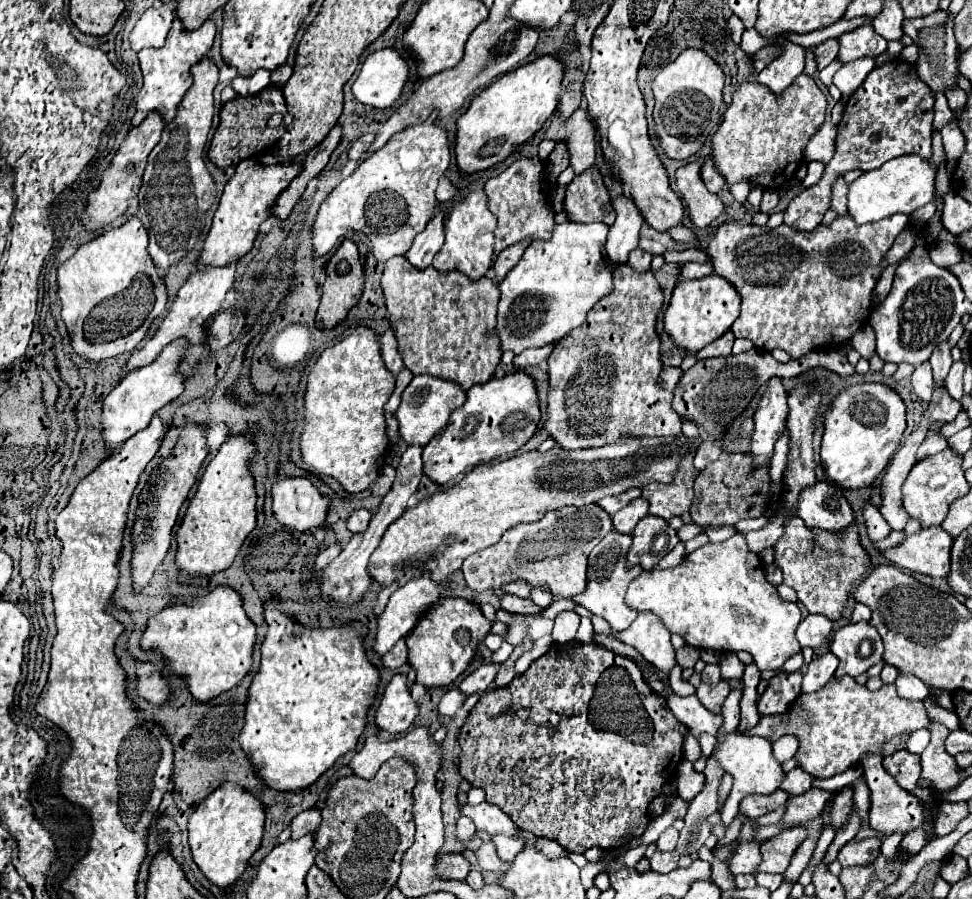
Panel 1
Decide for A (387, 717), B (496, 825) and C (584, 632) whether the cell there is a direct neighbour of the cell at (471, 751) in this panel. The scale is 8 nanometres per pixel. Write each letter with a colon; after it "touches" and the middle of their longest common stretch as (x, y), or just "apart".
A: apart
B: touches (503, 813)
C: touches (583, 642)

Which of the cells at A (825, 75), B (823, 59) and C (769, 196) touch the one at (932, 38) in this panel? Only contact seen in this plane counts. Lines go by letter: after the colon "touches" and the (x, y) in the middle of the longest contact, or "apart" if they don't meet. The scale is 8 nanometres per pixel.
A: apart
B: apart
C: apart

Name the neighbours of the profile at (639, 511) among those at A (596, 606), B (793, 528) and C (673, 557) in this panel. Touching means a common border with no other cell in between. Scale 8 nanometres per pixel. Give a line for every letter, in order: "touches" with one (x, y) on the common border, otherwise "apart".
A: touches (621, 533)
B: apart
C: apart

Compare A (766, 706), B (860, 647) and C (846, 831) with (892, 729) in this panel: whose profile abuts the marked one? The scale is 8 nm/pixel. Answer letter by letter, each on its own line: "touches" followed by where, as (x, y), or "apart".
A: touches (783, 712)
B: touches (843, 676)
C: apart

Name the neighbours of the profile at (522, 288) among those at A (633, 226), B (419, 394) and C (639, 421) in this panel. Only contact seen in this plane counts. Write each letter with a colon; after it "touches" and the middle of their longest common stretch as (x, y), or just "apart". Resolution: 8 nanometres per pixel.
A: touches (604, 245)
B: apart
C: touches (589, 310)

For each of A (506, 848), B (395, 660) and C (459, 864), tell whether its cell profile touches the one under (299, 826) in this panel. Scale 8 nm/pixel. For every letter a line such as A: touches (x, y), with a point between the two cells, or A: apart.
A: apart
B: apart
C: apart

